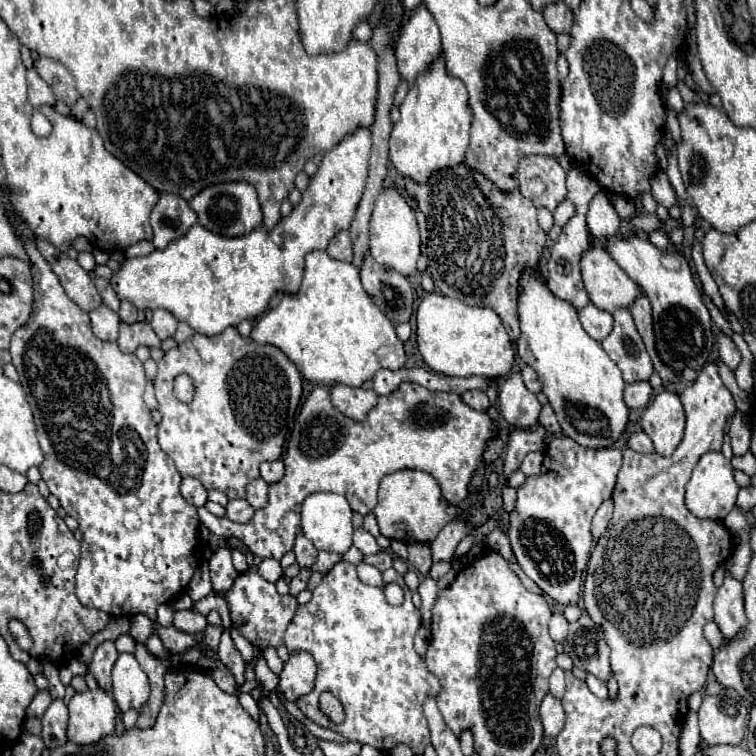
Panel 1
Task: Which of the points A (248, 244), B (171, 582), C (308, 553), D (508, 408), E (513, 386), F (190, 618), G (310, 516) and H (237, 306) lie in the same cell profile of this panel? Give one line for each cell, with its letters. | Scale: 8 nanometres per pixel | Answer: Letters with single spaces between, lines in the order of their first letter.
A H
B
C
D E
F
G

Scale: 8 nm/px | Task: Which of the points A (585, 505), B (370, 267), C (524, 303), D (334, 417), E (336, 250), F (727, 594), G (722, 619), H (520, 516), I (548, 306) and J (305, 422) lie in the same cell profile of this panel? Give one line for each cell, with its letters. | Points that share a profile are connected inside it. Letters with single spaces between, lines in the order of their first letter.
A H
B
C I
D J
E
F G

